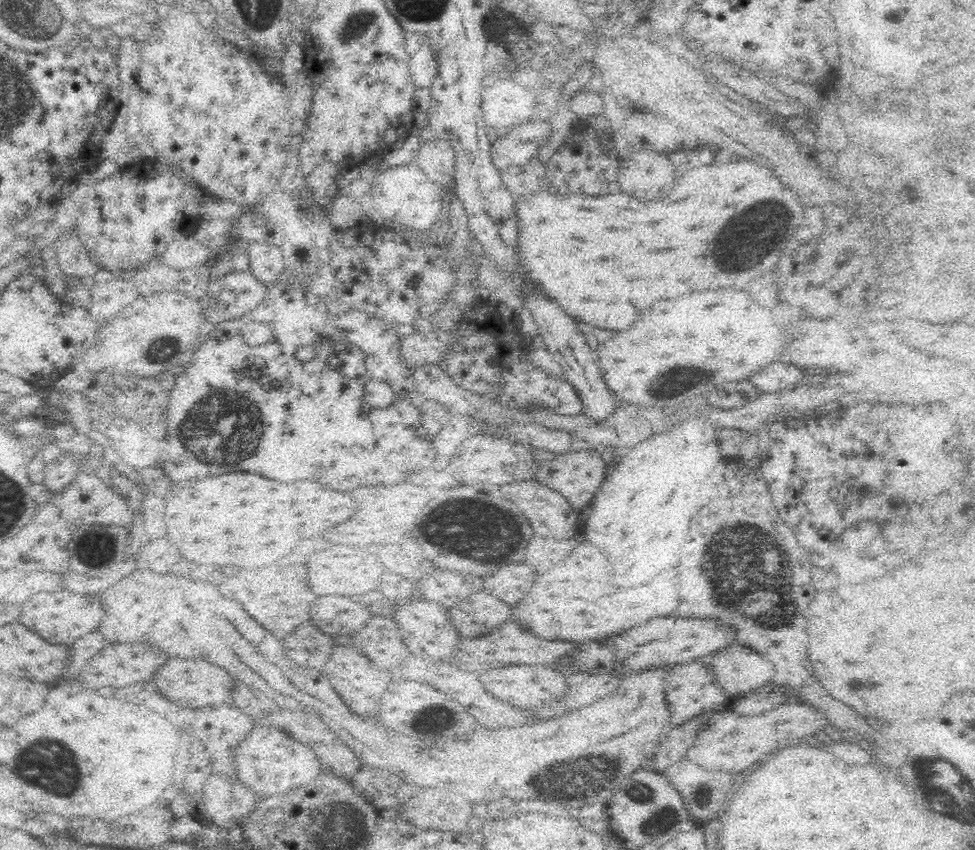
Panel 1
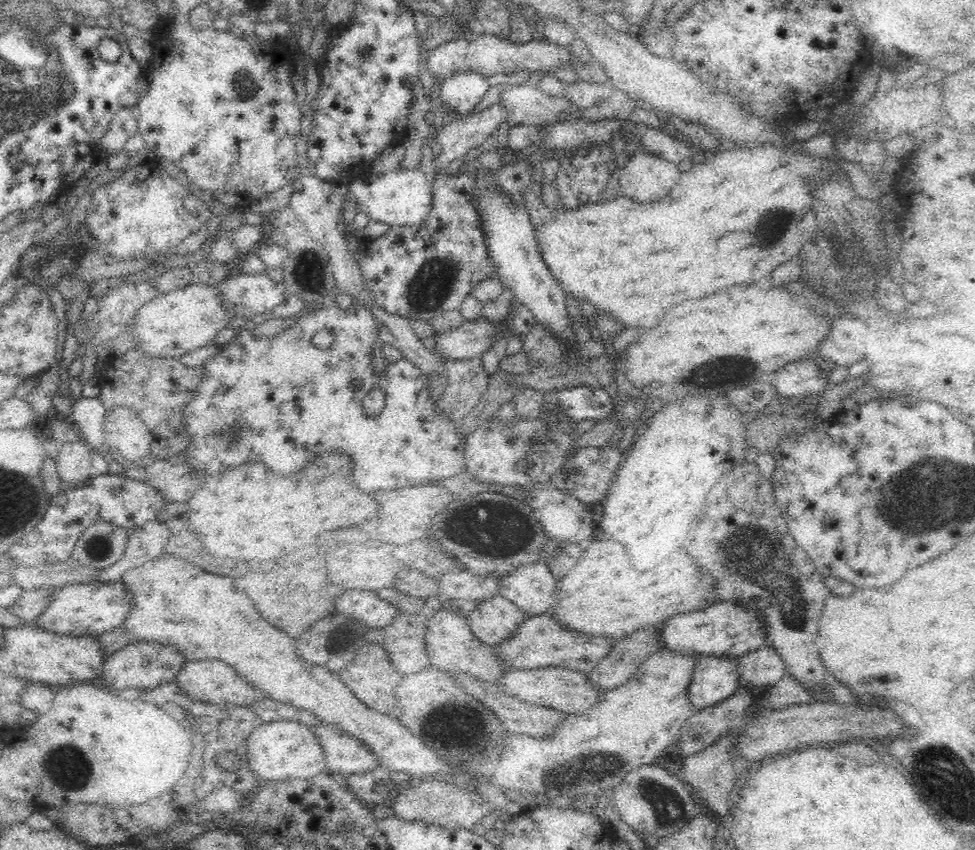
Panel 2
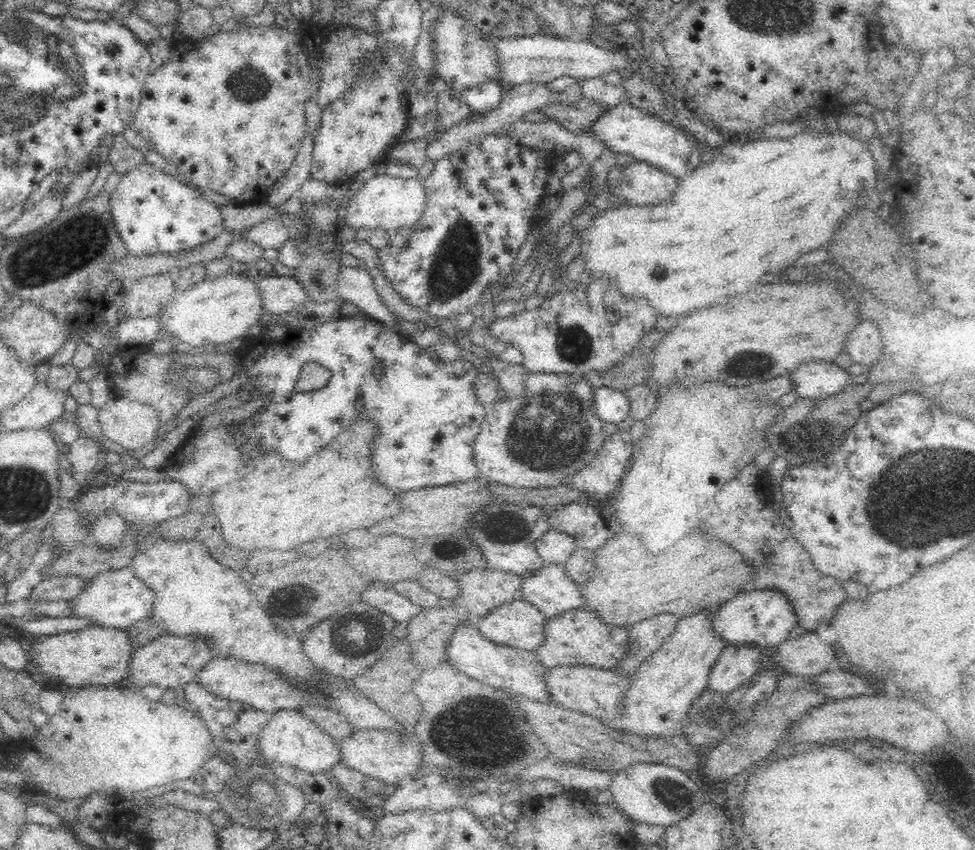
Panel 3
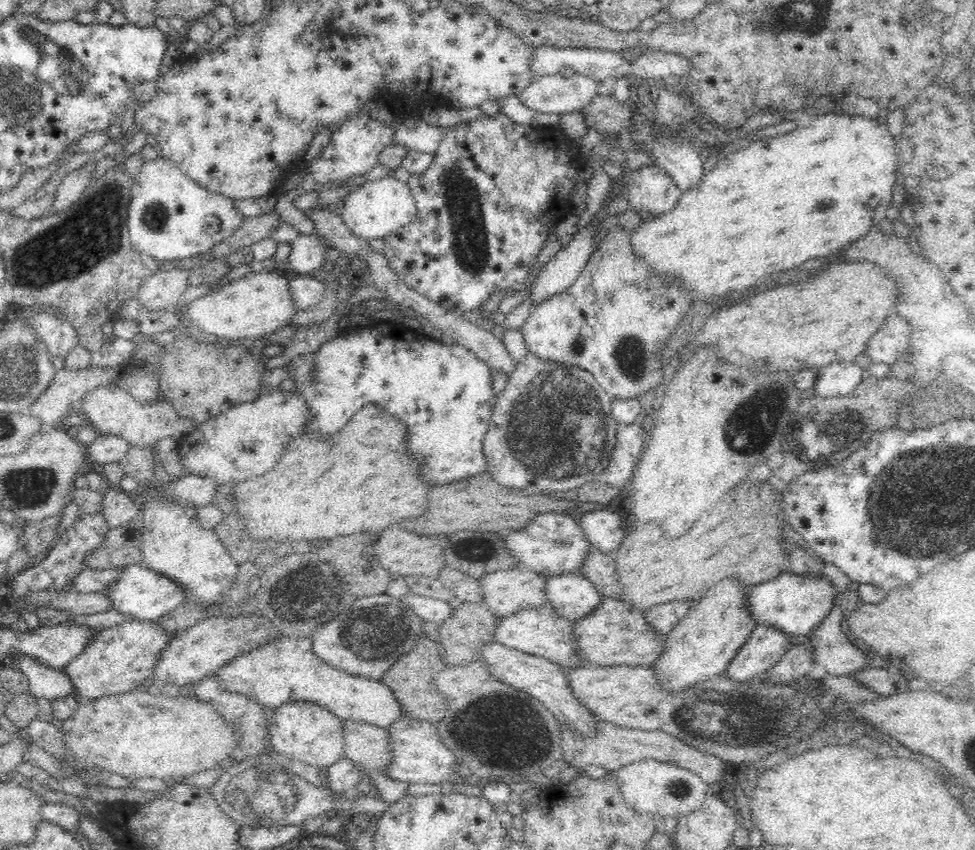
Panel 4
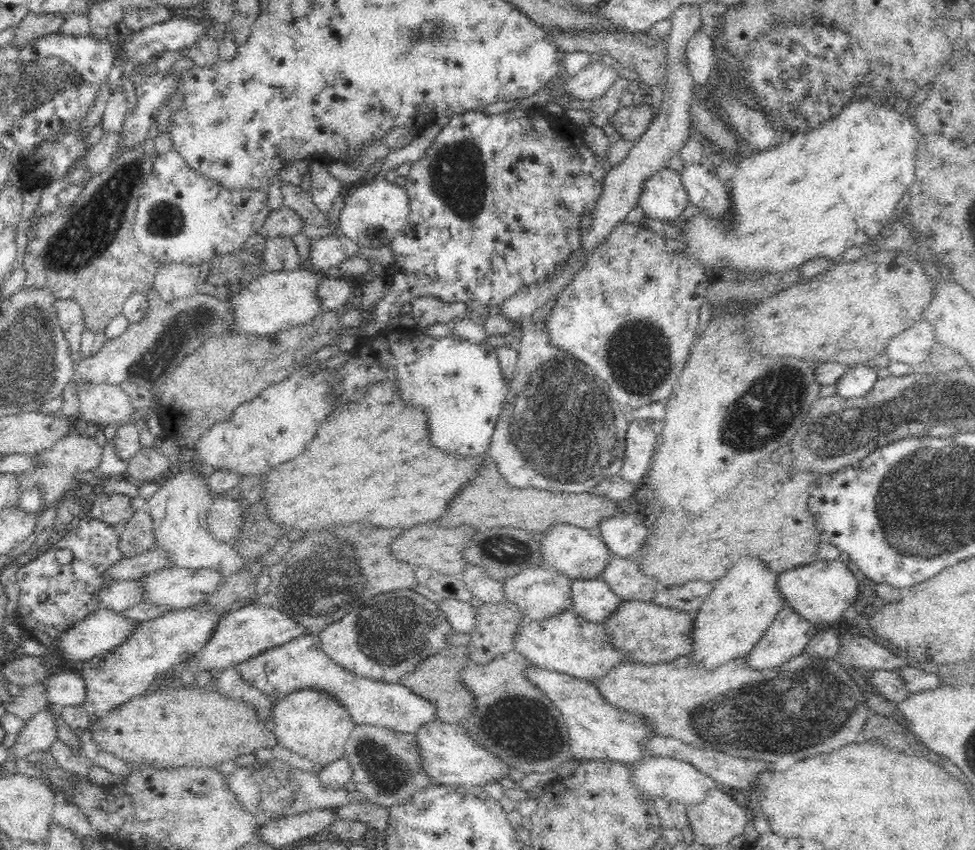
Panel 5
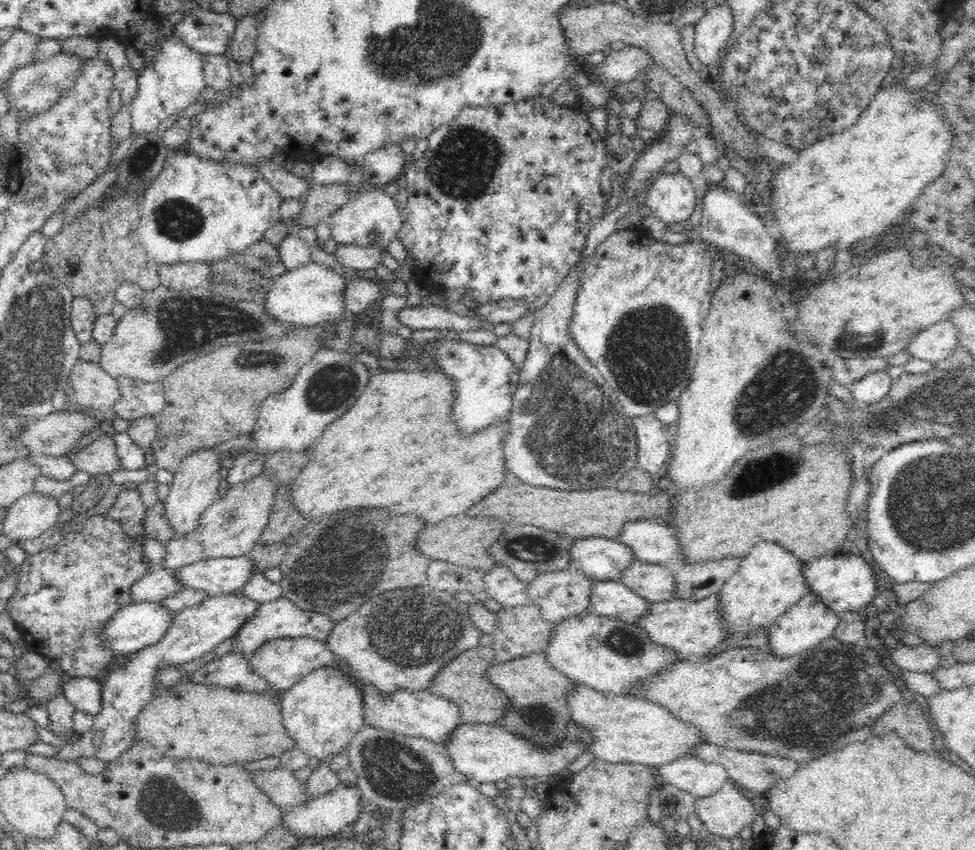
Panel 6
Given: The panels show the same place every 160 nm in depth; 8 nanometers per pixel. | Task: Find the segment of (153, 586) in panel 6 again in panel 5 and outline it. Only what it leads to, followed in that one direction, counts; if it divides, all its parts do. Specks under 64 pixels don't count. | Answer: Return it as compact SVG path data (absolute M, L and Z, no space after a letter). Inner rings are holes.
M139 580L114 581L97 592L97 599L102 609L116 613L145 602L143 586Z

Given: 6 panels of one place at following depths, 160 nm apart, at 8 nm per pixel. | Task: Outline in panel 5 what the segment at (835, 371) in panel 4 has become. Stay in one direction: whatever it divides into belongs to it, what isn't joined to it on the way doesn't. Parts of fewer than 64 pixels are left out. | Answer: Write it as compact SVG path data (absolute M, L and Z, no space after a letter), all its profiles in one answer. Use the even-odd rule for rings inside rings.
M867 364L852 365L852 368L835 382L836 395L846 399L866 396L879 378L876 373L877 369L870 368Z

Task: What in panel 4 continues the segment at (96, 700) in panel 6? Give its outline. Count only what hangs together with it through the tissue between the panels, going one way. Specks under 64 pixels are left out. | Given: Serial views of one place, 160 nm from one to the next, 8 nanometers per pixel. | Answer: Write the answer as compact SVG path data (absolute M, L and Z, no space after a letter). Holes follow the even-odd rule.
M29 654L24 657L7 659L7 663L21 670L29 678L29 692L35 697L49 700L62 697L75 696L75 686L71 678L62 670L52 667L33 659Z

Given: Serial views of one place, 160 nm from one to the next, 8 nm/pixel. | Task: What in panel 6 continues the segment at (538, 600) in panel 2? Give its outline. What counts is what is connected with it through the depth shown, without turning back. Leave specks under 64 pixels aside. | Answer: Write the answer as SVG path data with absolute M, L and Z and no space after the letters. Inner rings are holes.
M620 580L594 581L587 613L635 623L644 614L648 614L650 604L652 602L638 596Z

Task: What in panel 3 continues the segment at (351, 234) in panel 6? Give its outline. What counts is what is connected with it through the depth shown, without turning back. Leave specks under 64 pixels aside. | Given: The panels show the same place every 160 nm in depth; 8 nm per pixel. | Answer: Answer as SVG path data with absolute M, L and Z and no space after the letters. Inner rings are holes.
M378 175L355 184L353 193L345 201L341 220L343 226L352 231L364 228L372 234L377 231L389 233L416 224L424 212L424 206L426 206L426 191L422 178Z

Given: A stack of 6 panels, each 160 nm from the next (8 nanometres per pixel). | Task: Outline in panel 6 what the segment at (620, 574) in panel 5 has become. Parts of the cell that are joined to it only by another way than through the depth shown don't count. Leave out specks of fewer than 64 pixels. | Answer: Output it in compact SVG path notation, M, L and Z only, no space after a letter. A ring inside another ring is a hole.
M634 559L622 571L620 581L649 602L679 598L674 575L666 569L665 565Z

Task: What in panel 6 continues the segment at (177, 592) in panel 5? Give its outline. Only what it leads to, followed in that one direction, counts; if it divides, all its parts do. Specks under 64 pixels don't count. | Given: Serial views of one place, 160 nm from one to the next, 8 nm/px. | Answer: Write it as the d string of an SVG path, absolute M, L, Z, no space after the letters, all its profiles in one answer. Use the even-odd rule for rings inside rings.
M245 555L234 558L209 558L188 566L181 566L179 569L173 569L173 573L179 580L181 588L204 590L207 596L212 597L230 595L238 588L242 588L250 580L254 569L259 570L250 555Z

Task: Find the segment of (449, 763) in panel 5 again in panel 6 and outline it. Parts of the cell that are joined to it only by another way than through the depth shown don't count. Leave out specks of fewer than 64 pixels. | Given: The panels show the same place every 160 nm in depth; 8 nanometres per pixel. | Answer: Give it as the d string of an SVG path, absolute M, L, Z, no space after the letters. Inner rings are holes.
M464 722L449 734L449 741L445 747L455 770L461 772L468 782L479 785L480 783L495 784L500 781L508 781L510 777L546 777L560 774L577 756L580 756L584 751L589 751L587 746L590 743L589 730L573 722L569 722L566 726L564 740L550 750L542 750L525 738L520 738L497 724L483 725Z

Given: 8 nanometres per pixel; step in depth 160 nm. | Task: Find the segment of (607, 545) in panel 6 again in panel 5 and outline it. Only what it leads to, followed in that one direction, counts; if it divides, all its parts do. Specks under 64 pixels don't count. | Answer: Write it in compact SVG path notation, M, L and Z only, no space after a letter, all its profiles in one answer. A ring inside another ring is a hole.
M560 523L557 525L549 526L546 532L536 534L538 537L541 547L541 559L545 562L544 566L555 568L562 574L572 579L598 579L602 578L604 569L608 564L609 558L612 553L609 548L605 545L605 542L598 536L592 536L588 529L569 525L568 523Z

